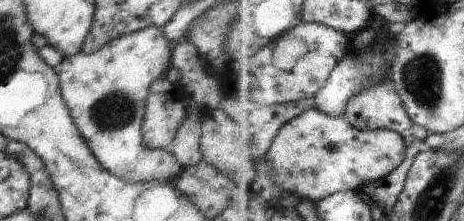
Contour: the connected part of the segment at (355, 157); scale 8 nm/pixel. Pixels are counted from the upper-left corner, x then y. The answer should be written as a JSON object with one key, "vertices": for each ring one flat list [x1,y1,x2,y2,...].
{"vertices":[[312,109,280,131,268,159,282,193,322,201,338,191,358,189,366,181,378,181,390,175,407,159,407,149,405,137,396,131,358,131,344,117,332,117]]}

